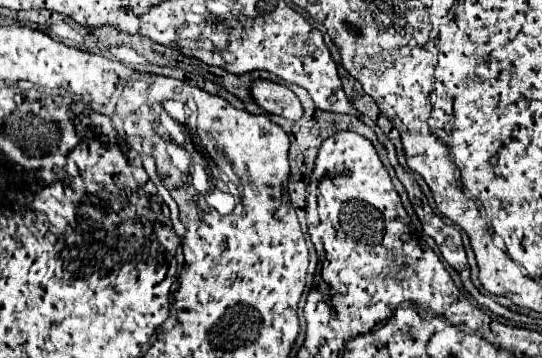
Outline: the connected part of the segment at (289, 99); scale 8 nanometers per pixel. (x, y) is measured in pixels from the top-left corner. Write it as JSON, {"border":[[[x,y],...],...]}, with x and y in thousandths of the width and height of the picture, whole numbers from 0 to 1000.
{"border":[[[478,221],[463,237],[463,265],[474,293],[500,321],[518,321],[526,332],[552,332],[559,321],[548,265],[515,232]]]}

